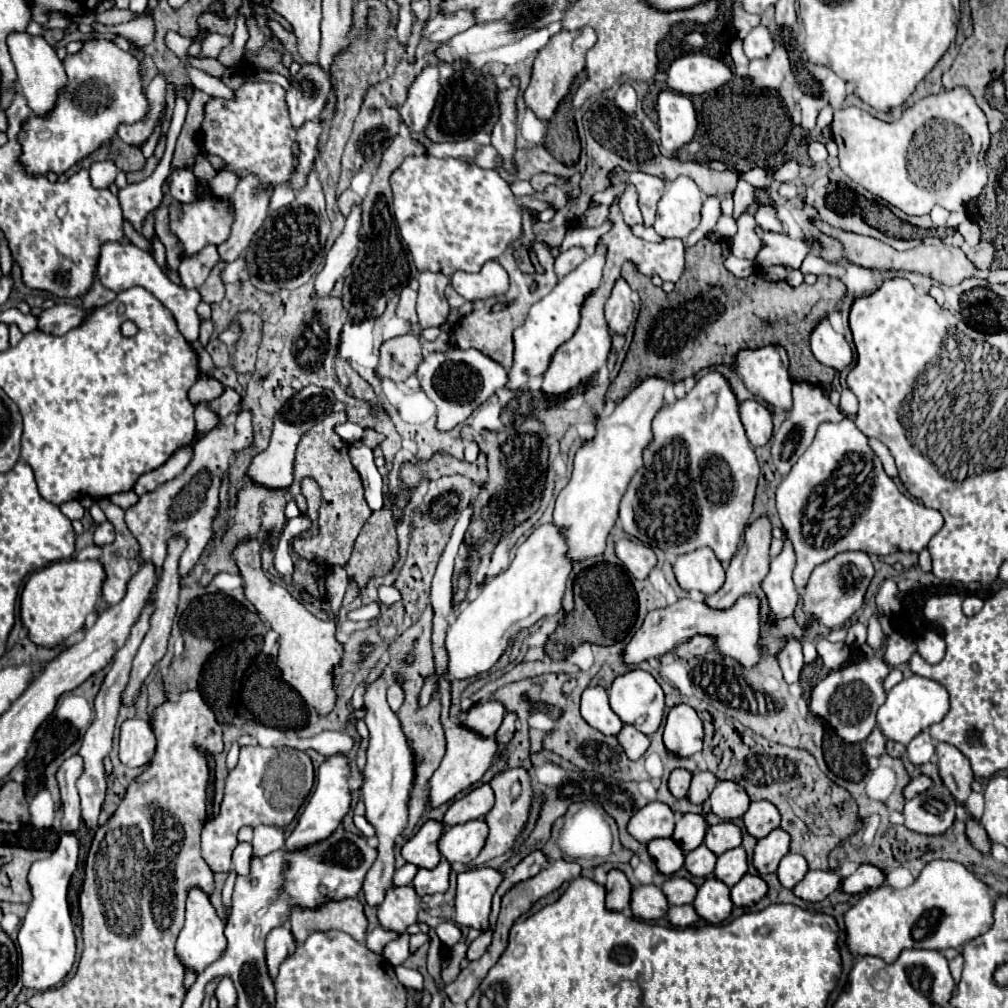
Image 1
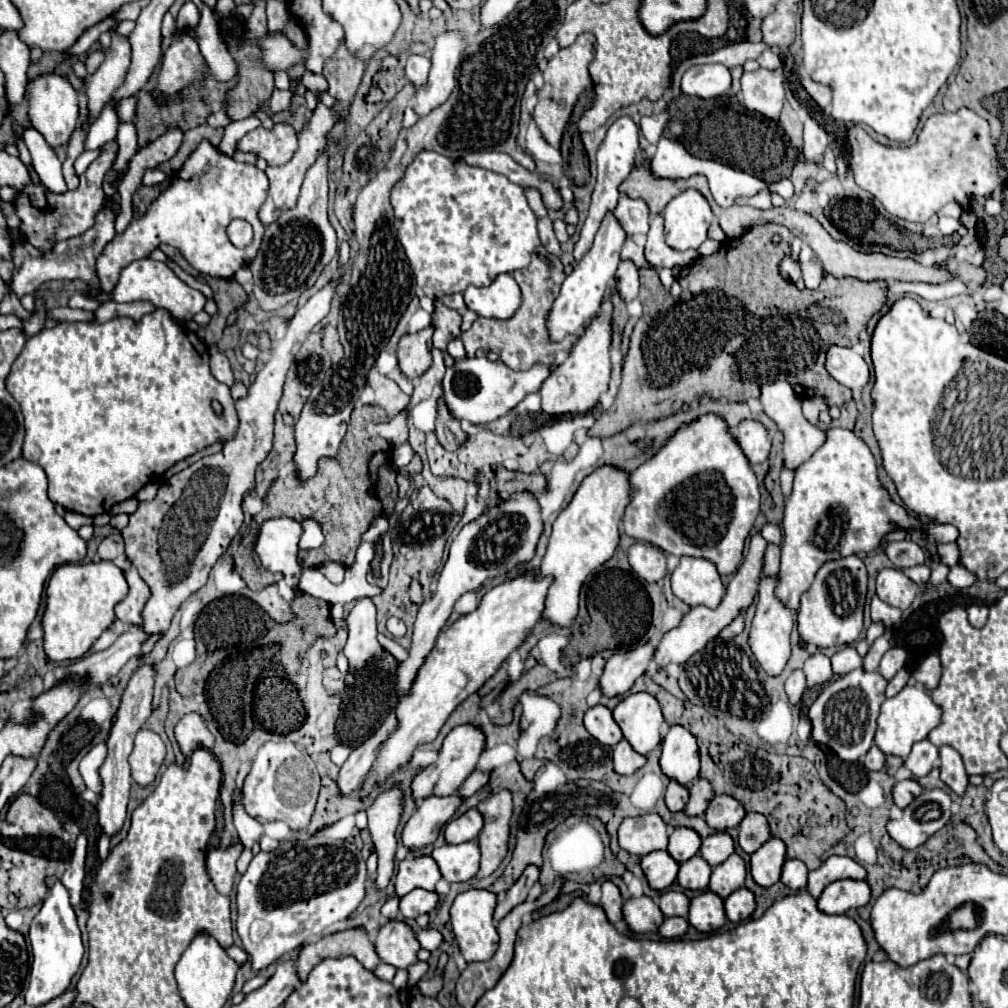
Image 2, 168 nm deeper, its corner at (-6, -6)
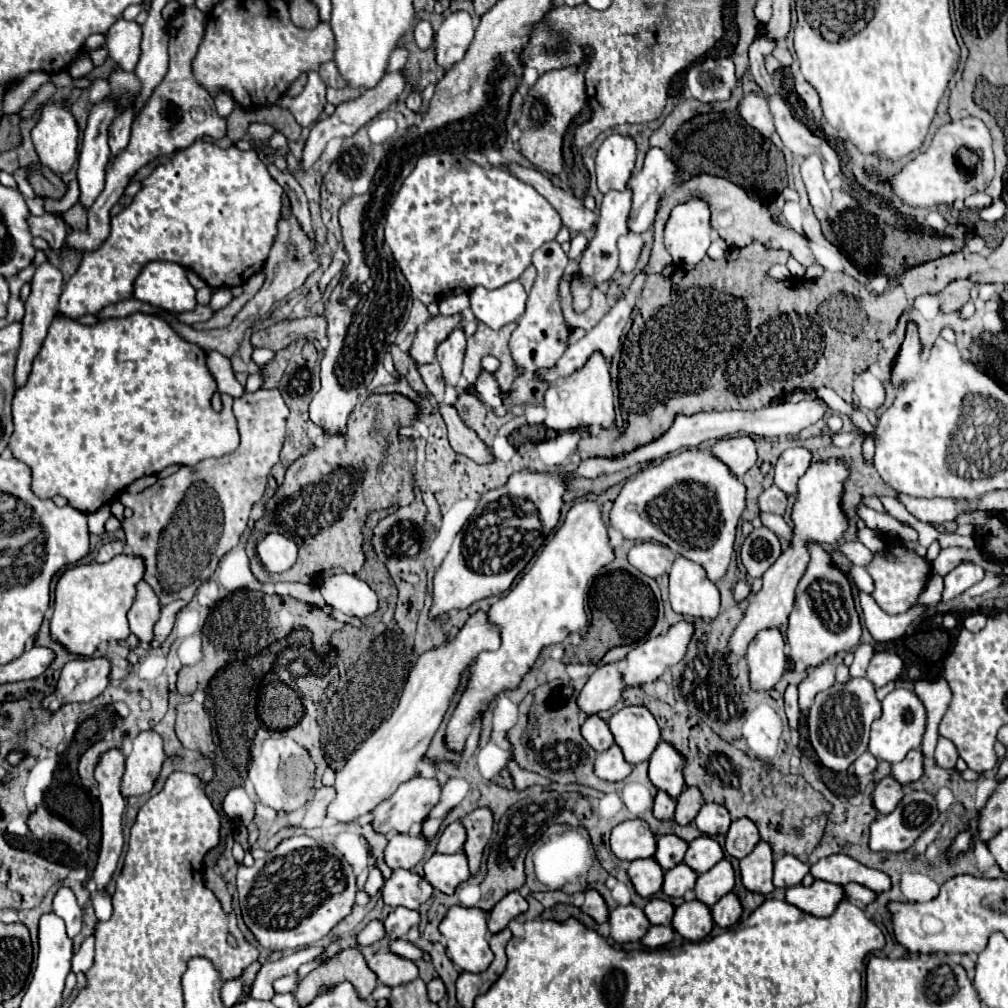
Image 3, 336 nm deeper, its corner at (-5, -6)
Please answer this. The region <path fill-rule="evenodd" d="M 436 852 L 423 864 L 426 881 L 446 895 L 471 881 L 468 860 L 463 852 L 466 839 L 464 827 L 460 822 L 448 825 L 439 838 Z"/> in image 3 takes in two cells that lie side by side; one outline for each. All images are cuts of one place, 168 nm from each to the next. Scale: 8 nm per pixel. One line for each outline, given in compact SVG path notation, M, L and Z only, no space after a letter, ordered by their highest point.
M456 821L444 829L439 839L435 853L441 853L442 855L459 853L463 851L466 839L464 827L461 826L460 822Z
M463 851L453 855L434 853L423 866L426 881L433 889L446 895L452 895L456 888L471 881L468 860Z

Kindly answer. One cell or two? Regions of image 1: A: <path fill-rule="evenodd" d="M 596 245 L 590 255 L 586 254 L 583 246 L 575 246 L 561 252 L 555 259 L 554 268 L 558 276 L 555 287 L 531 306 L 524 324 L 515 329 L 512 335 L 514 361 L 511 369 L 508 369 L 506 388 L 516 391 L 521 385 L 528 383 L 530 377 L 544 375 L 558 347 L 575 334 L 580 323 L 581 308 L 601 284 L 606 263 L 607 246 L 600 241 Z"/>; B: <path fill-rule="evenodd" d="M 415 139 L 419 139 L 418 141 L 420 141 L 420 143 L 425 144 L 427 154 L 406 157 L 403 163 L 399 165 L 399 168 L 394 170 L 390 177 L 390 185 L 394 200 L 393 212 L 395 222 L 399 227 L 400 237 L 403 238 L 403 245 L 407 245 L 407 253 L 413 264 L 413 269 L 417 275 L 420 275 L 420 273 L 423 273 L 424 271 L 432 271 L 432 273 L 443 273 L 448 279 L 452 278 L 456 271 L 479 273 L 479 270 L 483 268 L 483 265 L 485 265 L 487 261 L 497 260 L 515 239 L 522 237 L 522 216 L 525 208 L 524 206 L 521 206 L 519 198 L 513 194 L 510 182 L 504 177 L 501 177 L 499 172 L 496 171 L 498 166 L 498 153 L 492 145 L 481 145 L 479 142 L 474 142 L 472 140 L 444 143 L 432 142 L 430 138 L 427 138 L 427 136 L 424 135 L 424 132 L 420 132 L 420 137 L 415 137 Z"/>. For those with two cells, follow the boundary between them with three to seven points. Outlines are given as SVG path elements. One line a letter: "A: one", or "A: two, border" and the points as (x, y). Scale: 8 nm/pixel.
A: two, border (587, 255), (577, 266), (558, 278)
B: two, border (427, 154), (438, 157), (451, 156), (469, 161), (483, 168), (495, 170)

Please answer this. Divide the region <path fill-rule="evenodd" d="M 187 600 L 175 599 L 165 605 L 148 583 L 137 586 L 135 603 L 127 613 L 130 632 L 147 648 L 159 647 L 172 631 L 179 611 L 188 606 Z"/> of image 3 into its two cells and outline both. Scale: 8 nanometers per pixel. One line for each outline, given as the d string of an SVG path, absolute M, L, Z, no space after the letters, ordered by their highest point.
M142 581L137 586L135 603L127 613L130 632L144 644L155 639L155 626L163 611L162 601L148 583Z
M175 599L171 603L167 603L163 606L160 619L157 621L155 626L155 639L152 643L147 644L147 648L159 647L162 642L167 639L168 635L172 631L174 621L177 618L179 611L182 611L188 606L187 600Z

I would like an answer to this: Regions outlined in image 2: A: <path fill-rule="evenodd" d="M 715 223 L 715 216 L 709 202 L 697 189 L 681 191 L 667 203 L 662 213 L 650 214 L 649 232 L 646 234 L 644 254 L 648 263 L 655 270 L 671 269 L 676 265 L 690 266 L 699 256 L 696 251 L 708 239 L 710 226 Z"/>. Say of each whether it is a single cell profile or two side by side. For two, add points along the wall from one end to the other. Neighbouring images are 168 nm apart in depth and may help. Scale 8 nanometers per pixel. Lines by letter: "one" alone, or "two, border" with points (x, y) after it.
A: two, border (662, 213), (665, 241), (672, 248), (681, 251), (688, 248), (695, 250)

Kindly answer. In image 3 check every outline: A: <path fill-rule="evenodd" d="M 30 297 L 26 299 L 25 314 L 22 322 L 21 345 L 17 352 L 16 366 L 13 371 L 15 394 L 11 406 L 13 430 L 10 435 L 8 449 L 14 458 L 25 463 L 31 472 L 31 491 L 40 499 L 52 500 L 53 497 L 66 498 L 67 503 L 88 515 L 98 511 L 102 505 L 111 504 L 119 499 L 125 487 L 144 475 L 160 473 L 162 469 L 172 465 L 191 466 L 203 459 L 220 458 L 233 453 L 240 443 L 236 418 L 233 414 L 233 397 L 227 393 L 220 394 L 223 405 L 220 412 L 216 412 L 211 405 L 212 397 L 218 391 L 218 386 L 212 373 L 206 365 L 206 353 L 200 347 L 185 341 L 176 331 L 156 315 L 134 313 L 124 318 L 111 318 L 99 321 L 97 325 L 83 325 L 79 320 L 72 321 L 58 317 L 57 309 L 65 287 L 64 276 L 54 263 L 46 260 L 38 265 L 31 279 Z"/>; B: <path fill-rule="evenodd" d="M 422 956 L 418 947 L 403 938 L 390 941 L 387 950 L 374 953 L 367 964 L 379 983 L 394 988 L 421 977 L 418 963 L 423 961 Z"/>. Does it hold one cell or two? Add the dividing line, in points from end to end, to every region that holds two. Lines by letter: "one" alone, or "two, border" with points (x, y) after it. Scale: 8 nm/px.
A: two, border (57, 317), (47, 328), (27, 380), (15, 389)
B: two, border (386, 950), (401, 958), (417, 963)

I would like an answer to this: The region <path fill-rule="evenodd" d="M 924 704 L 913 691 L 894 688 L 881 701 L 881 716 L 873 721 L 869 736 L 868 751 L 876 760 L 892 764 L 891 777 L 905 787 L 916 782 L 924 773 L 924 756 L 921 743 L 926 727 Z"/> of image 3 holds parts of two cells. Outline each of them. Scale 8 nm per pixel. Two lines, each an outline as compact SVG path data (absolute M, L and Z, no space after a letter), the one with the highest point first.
M894 688L881 701L881 716L873 721L869 736L868 751L876 760L894 764L906 758L909 751L921 750L922 738L926 727L924 704L913 691Z
M921 750L909 751L903 761L892 764L891 777L903 787L913 781L916 782L924 773L923 762L924 756L921 755Z

